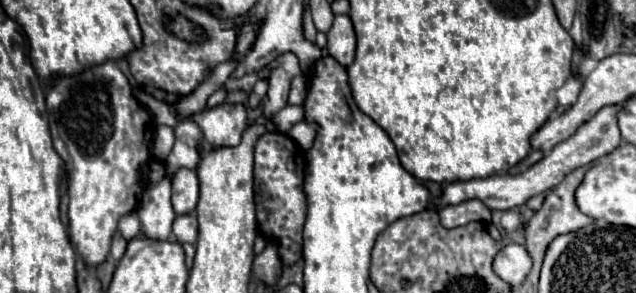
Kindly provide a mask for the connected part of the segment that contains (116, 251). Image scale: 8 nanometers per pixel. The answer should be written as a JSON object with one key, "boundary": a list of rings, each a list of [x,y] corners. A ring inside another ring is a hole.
{"boundary":[[[117,231],[117,233],[113,235],[113,243],[111,243],[111,253],[109,253],[109,255],[119,261],[119,259],[123,257],[123,253],[125,253],[125,247],[127,247],[127,241],[125,241],[123,235]]]}

